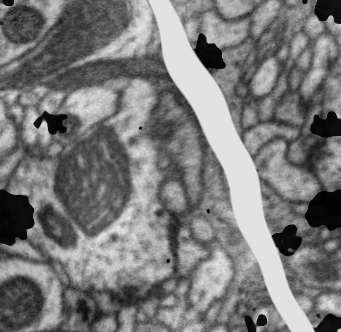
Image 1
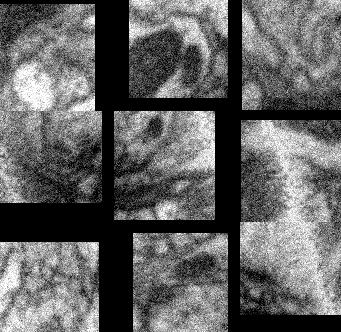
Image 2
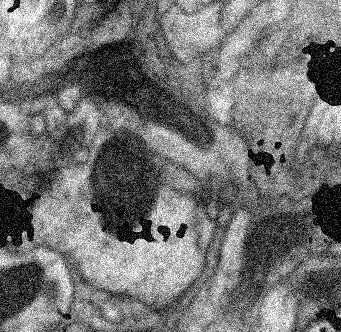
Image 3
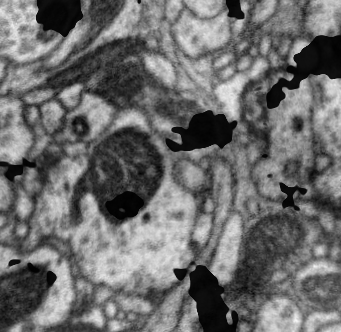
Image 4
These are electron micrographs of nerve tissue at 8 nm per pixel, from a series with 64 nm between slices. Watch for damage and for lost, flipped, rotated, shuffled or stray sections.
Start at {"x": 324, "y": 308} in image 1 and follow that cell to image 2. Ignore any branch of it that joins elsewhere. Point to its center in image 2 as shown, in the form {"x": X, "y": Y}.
{"x": 73, "y": 84}

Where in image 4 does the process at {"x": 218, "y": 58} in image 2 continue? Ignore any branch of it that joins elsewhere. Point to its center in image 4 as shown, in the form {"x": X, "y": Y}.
{"x": 94, "y": 316}

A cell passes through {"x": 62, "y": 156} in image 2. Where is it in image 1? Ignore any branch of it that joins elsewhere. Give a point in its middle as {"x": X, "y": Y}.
{"x": 218, "y": 36}

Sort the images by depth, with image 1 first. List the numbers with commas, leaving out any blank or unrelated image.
1, 4, 3, 2

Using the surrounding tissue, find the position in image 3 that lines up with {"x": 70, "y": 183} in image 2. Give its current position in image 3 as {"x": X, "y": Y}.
{"x": 200, "y": 105}

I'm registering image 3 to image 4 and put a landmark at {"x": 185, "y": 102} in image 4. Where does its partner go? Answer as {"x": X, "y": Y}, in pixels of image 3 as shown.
{"x": 178, "y": 106}

